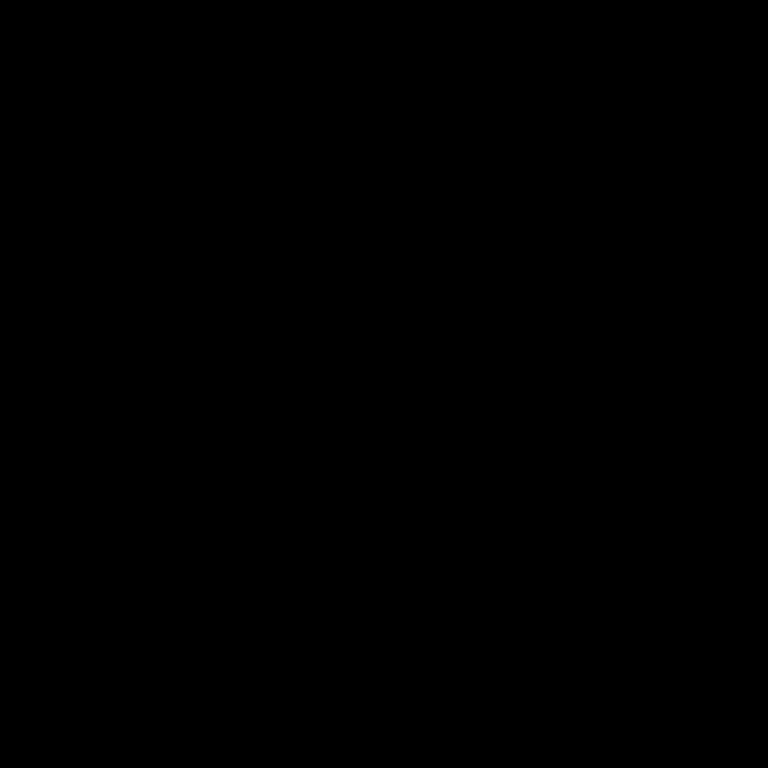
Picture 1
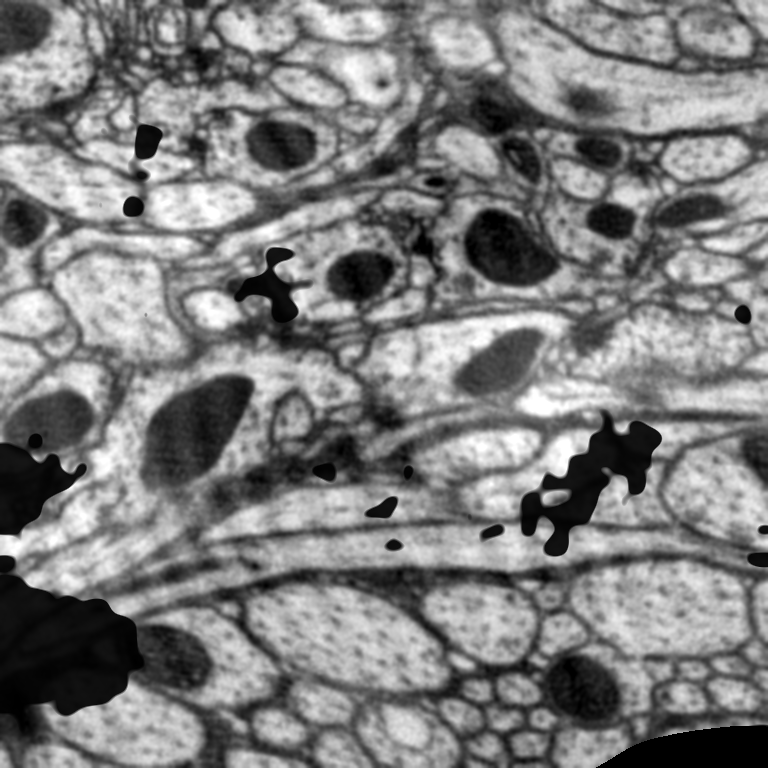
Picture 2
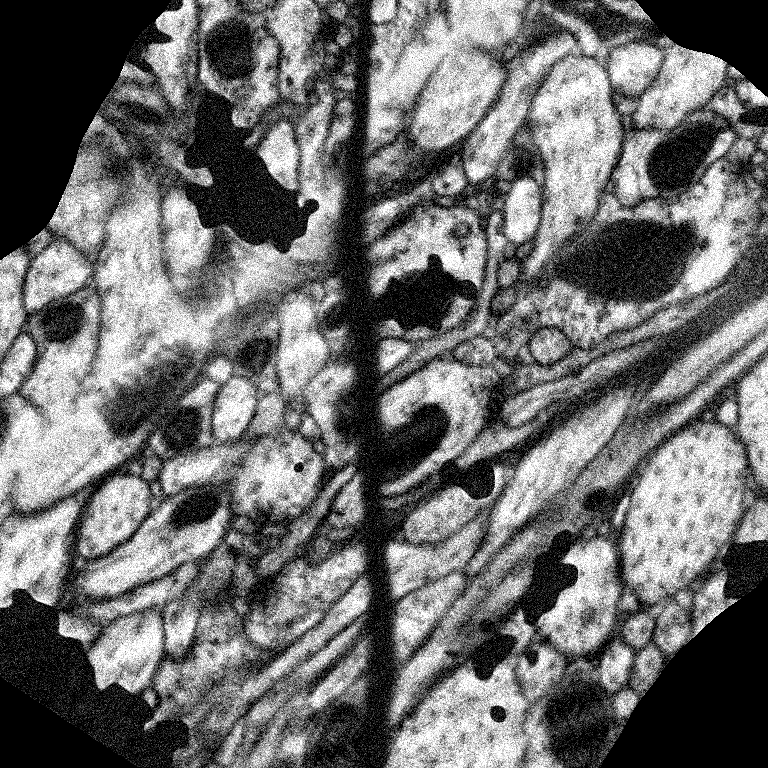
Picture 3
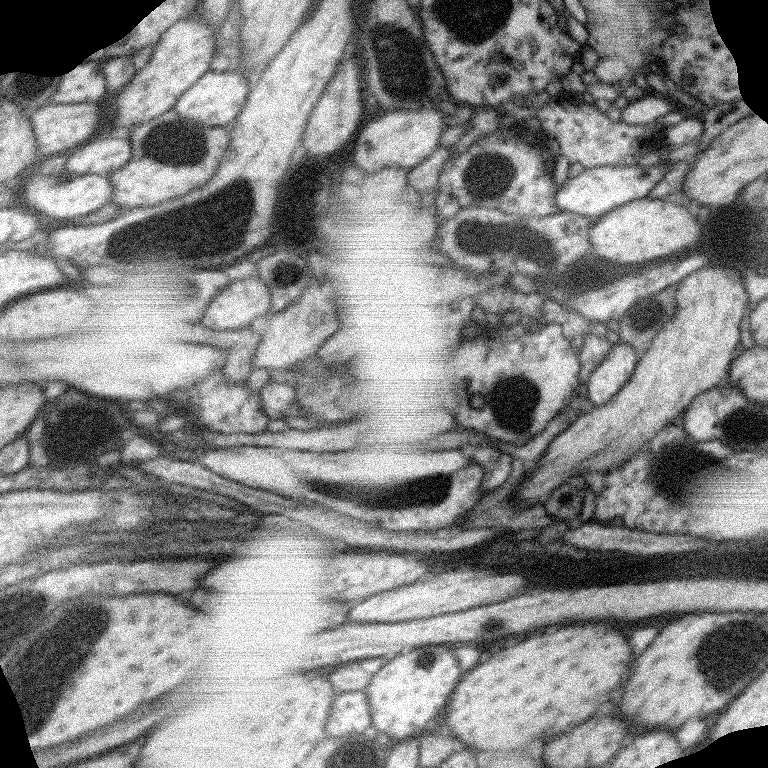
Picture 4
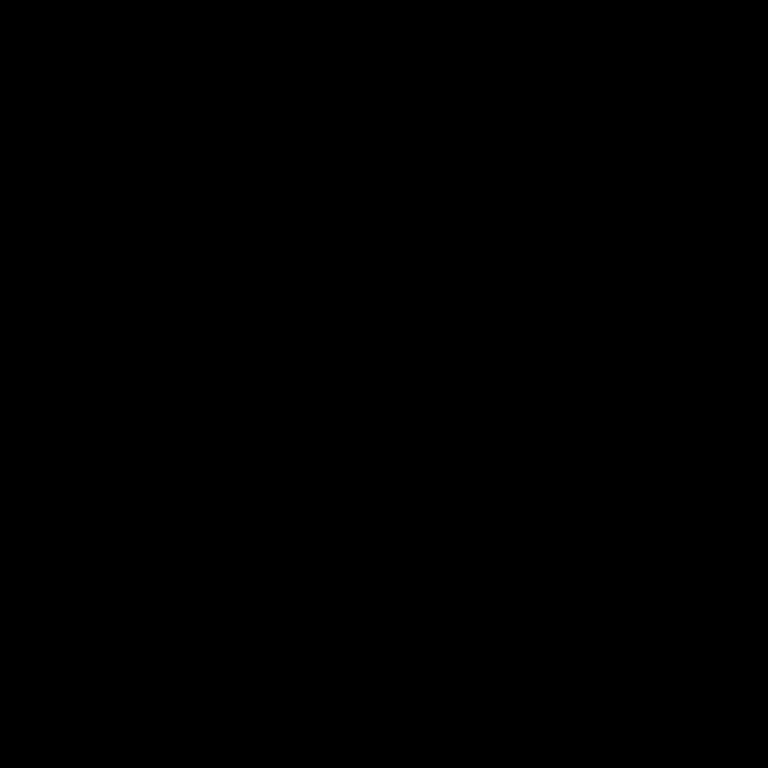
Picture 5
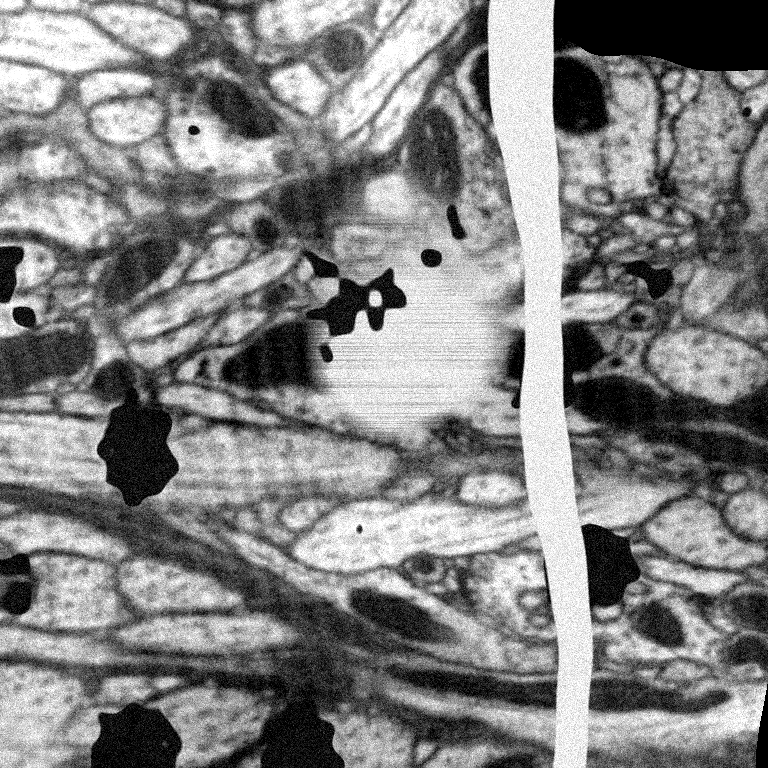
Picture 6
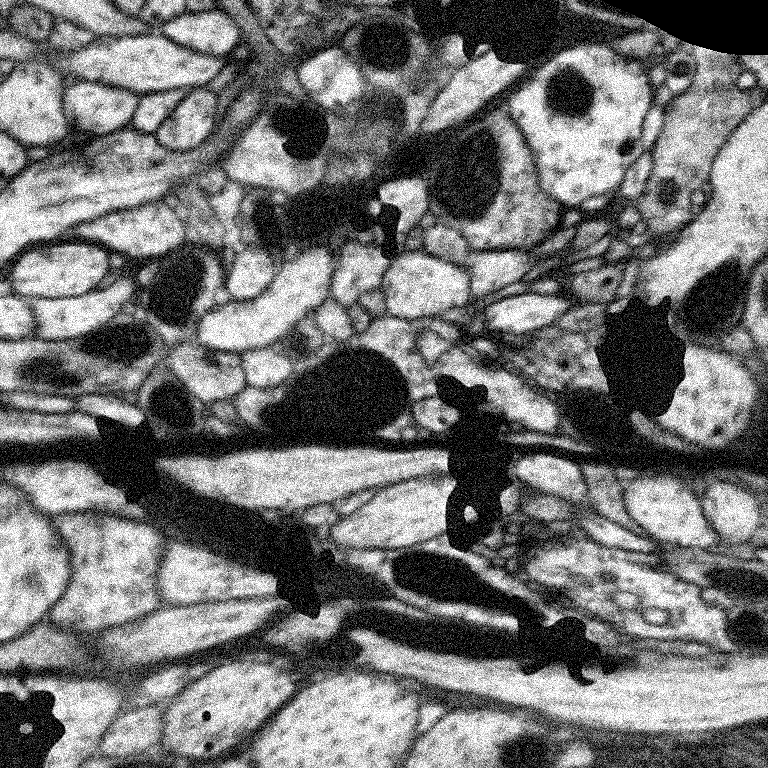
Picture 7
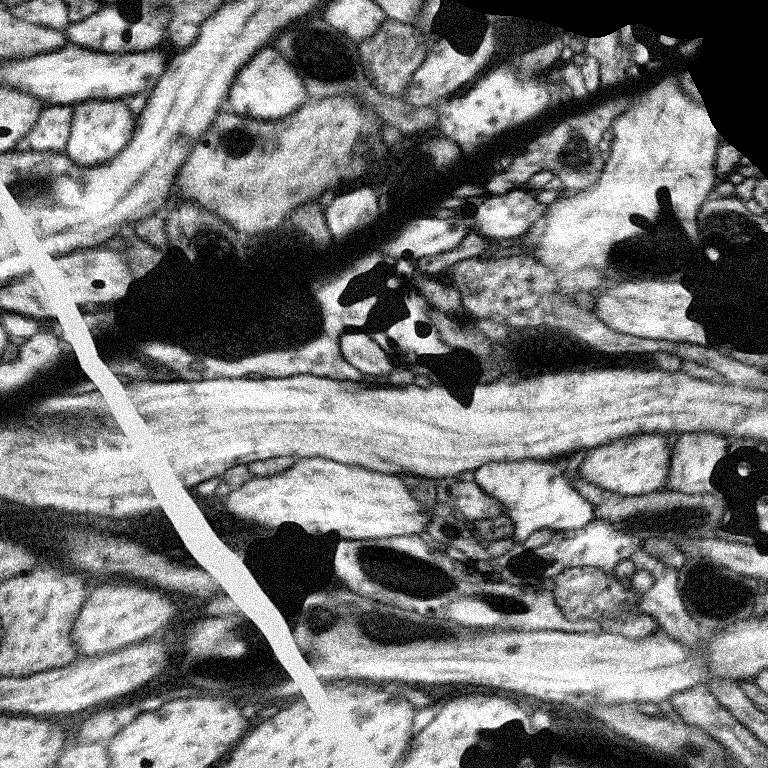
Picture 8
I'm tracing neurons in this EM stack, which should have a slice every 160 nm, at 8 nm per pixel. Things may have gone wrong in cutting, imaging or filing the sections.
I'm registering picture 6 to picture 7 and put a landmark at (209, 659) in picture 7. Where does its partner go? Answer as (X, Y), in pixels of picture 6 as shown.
(157, 679)

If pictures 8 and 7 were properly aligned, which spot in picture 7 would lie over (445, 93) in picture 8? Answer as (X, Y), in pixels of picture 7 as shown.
(507, 83)

